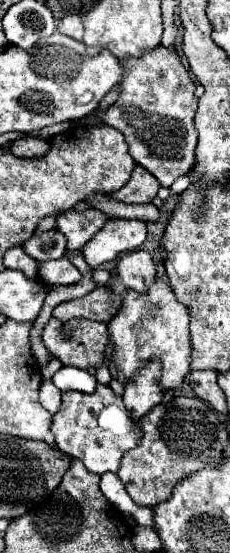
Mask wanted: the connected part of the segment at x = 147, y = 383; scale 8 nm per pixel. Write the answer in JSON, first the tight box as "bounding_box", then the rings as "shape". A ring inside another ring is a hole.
{"bounding_box":[123,363,165,421],"shape":[[[147,363],[139,369],[133,381],[127,381],[123,403],[131,413],[133,421],[139,421],[147,411],[151,411],[157,403],[163,401],[165,393],[159,387],[159,363]]]}

